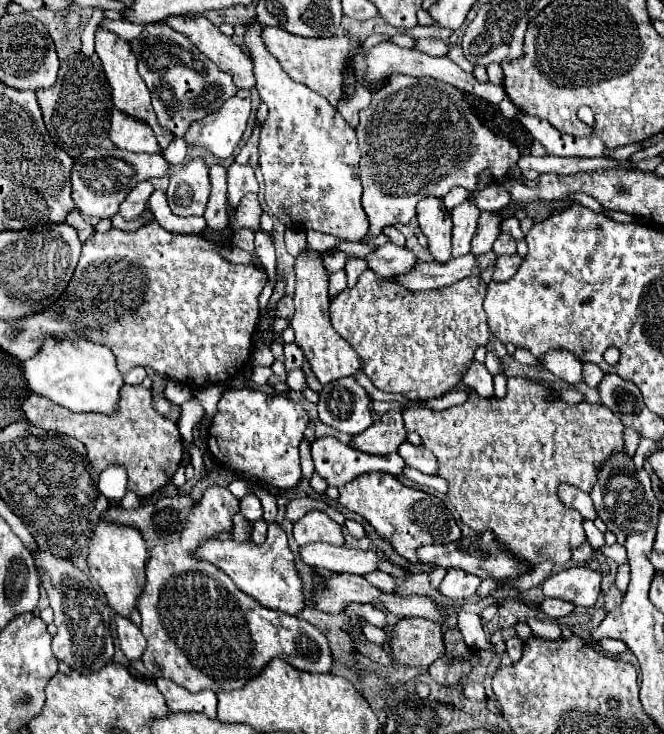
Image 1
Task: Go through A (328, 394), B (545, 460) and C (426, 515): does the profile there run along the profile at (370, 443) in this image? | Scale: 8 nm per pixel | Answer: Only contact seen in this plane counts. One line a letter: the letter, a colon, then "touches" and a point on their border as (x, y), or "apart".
A: touches (364, 430)
B: touches (403, 421)
C: apart

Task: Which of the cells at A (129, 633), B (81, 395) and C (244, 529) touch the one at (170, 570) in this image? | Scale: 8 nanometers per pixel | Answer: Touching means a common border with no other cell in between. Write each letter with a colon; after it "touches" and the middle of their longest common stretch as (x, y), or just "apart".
A: touches (145, 641)
B: apart
C: touches (231, 521)

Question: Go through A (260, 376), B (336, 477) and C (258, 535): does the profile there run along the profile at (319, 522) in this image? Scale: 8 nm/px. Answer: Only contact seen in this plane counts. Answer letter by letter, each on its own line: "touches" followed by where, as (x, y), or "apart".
A: apart
B: apart
C: apart

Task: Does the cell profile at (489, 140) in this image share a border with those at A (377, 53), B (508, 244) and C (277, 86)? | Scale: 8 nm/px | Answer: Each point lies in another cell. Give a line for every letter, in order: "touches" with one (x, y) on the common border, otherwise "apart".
A: touches (428, 77)
B: apart
C: touches (361, 185)

